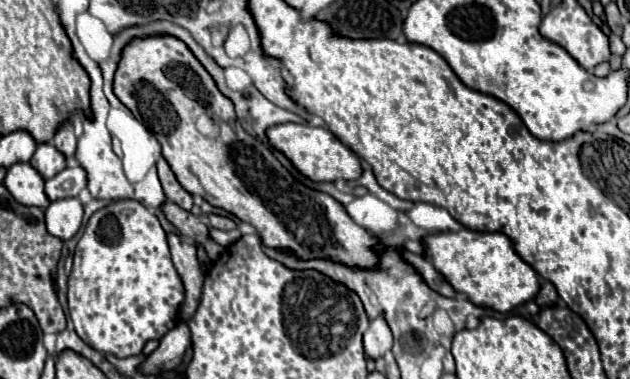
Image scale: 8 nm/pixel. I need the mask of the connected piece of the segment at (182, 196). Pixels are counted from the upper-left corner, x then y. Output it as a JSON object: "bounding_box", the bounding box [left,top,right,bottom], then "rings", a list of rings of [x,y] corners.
{"bounding_box":[157,159,193,211],"rings":[[[165,159],[157,161],[157,171],[159,171],[159,179],[161,179],[161,185],[163,185],[163,191],[165,191],[167,199],[177,203],[185,211],[191,211],[193,197],[181,187],[181,183],[177,181],[175,173],[171,171],[171,167],[169,167],[169,163]]]}

